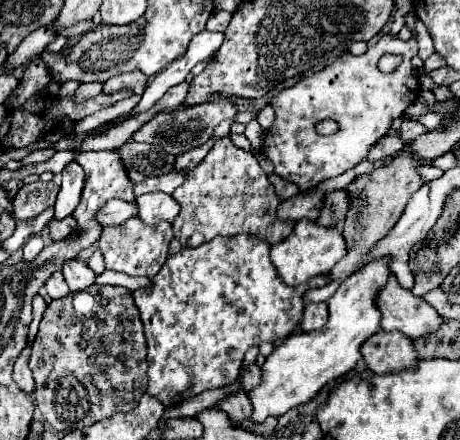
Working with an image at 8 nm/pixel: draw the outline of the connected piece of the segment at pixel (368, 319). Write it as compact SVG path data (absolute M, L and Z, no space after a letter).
M376 258L374 262L366 264L360 272L340 284L336 294L328 300L330 318L322 330L316 332L298 332L288 336L274 352L266 358L262 370L264 378L258 390L250 390L248 396L252 400L254 412L252 418L258 422L268 416L282 416L290 408L308 402L318 390L344 376L348 370L356 368L362 360L362 344L366 338L380 330L380 308L376 298L380 290L386 286L390 278L390 262L392 258Z

